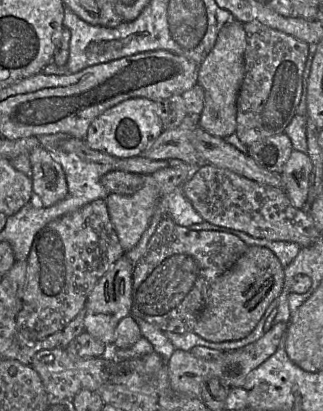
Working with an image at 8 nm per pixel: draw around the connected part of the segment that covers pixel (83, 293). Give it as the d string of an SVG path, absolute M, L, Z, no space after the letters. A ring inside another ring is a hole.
M105 199L50 221L36 235L27 259L23 305L16 319L18 340L35 343L61 332L85 307L99 279L124 254Z

